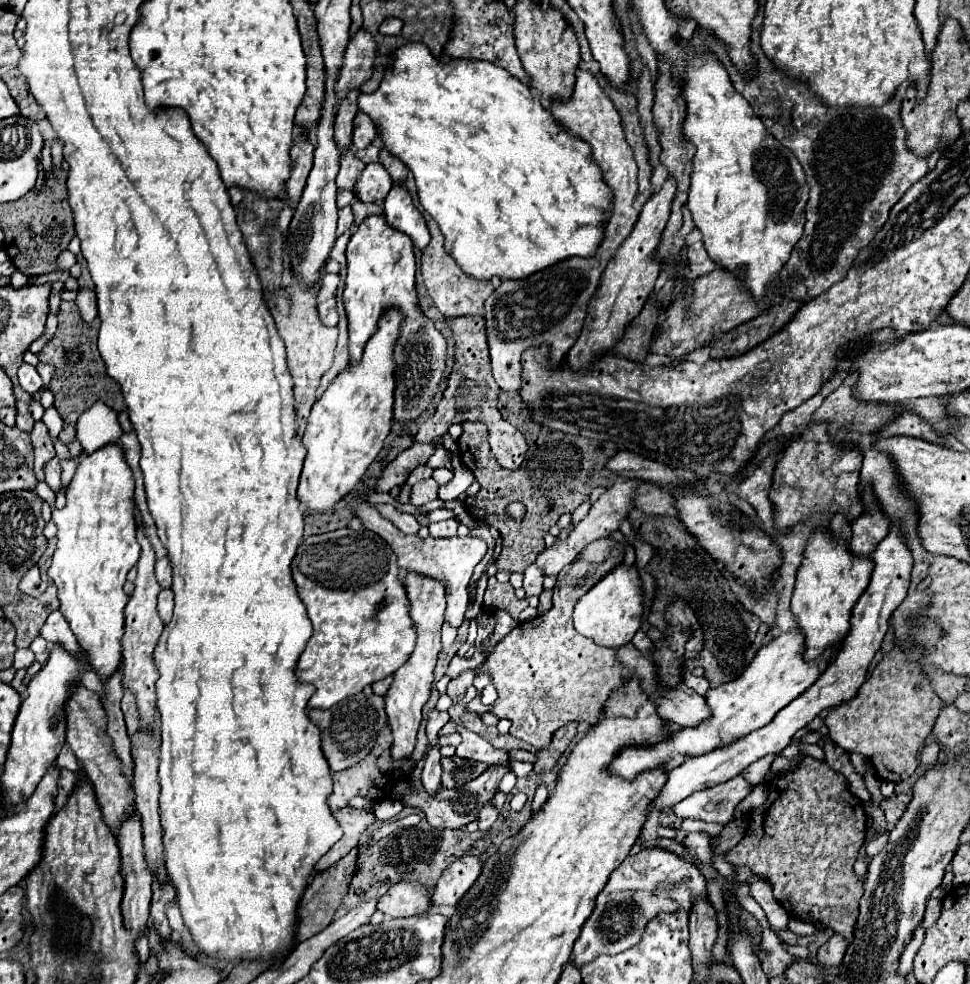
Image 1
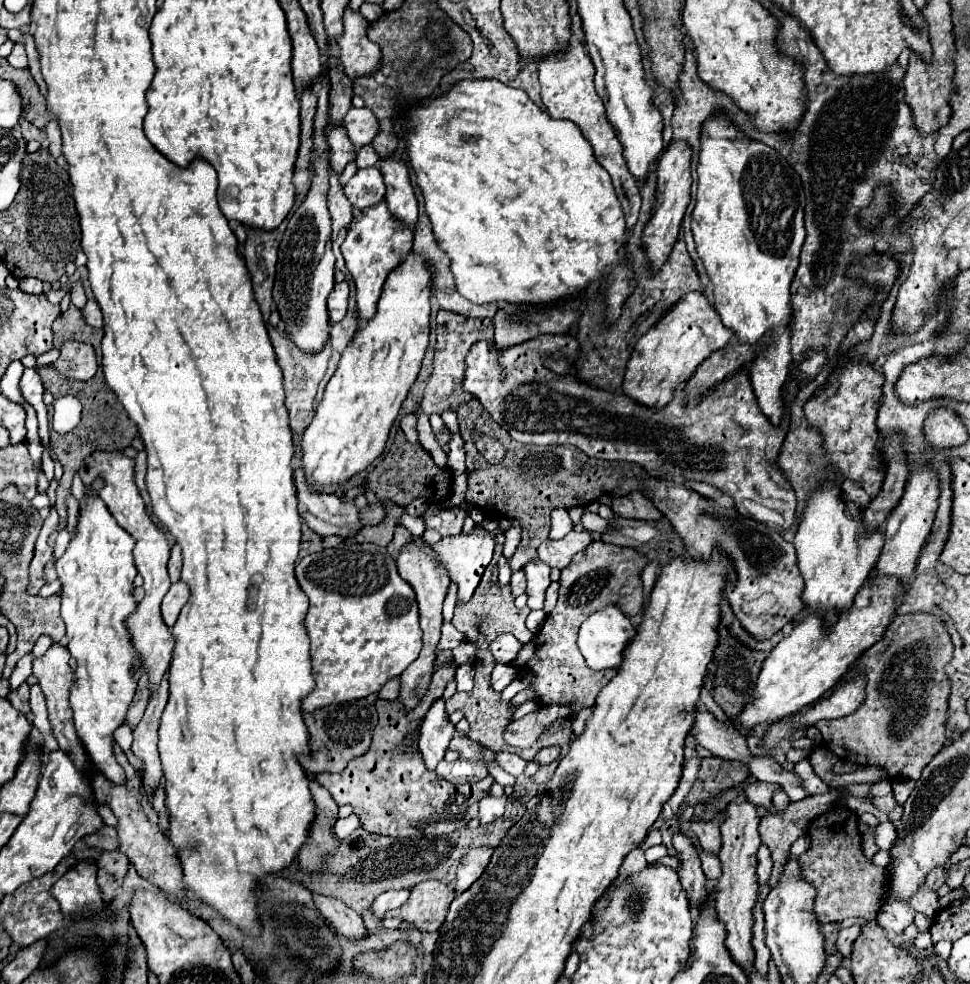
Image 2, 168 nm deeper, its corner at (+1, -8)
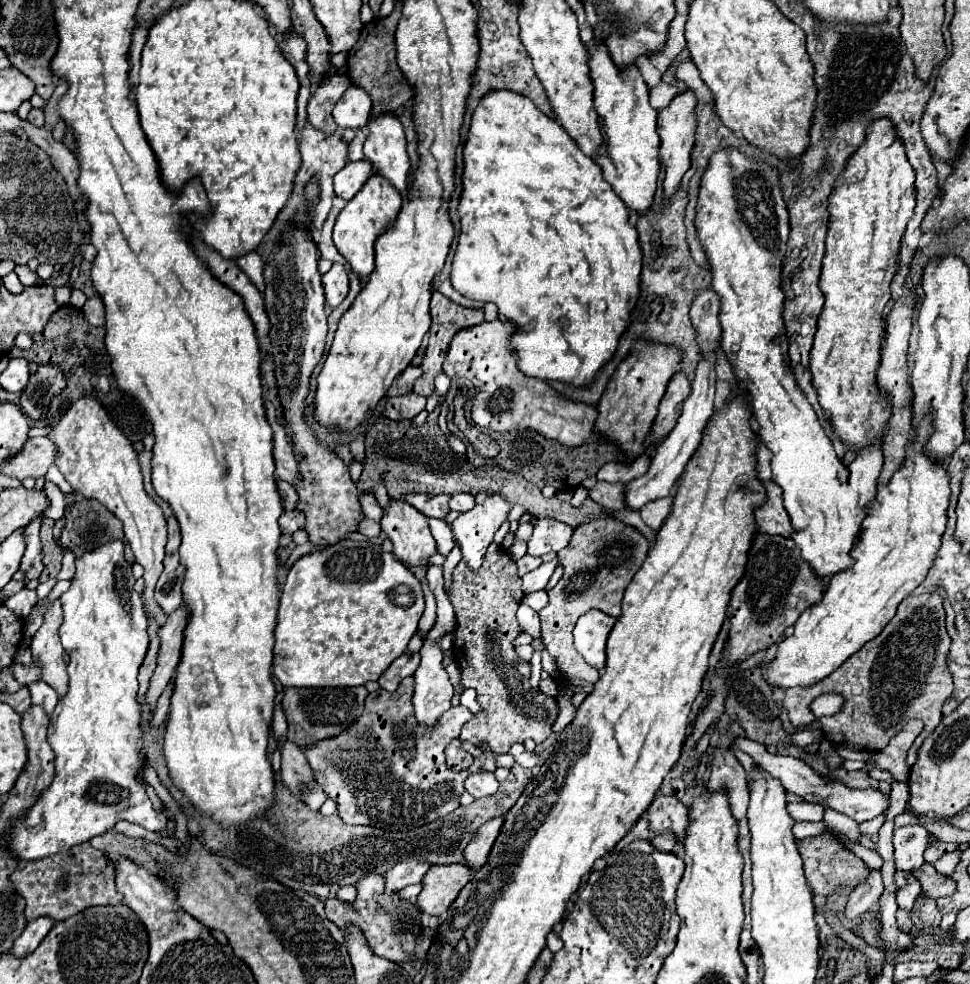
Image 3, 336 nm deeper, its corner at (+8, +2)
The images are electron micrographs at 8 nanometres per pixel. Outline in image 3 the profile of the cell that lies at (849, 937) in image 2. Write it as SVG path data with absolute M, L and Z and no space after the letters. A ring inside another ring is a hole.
M870 871L868 879L866 879L864 883L860 883L860 885L852 891L852 895L850 895L850 899L848 899L846 909L844 909L846 919L848 919L848 921L854 921L854 919L858 919L858 915L870 911L870 909L878 903L882 891L884 891L884 885L882 885L880 871Z

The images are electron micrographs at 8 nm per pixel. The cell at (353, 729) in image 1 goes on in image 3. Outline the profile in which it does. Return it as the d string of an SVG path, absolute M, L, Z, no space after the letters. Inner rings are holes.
M286 687L284 689L284 715L288 719L288 739L298 747L316 743L328 735L338 735L344 727L350 727L362 715L364 699L368 691L366 687L348 687L348 689L312 689L312 687Z

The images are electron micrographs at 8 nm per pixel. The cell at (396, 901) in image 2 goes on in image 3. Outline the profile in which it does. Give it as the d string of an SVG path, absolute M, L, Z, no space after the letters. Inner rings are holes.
M406 857L402 861L398 861L388 873L386 873L386 891L400 891L406 885L412 883L420 883L426 875L426 871L430 869L430 865L422 859L416 857Z

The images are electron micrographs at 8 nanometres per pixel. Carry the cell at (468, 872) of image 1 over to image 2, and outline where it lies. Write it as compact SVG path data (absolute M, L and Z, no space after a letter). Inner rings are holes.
M471 849L459 863L457 867L457 875L455 875L455 881L453 881L453 891L455 895L467 891L483 873L483 869L487 867L489 859L491 859L491 853L493 849Z

